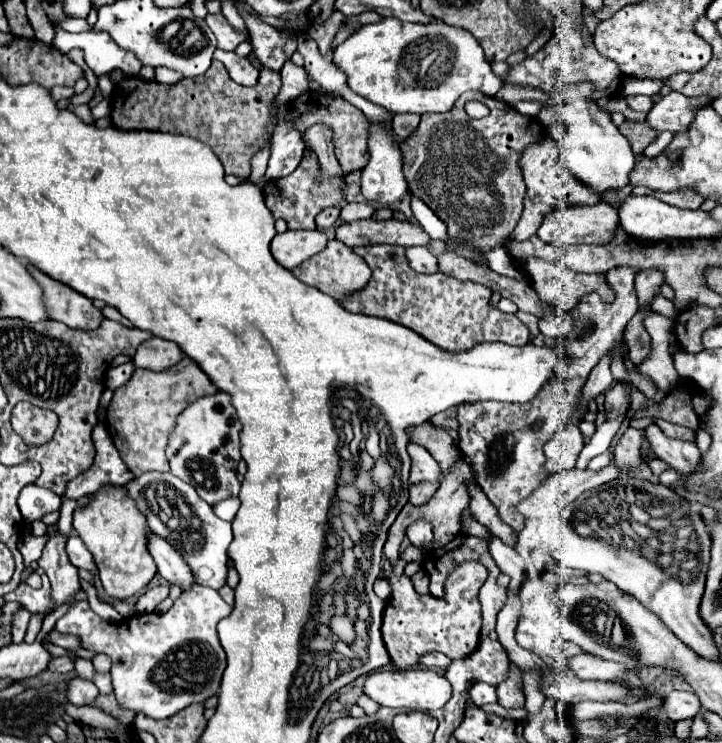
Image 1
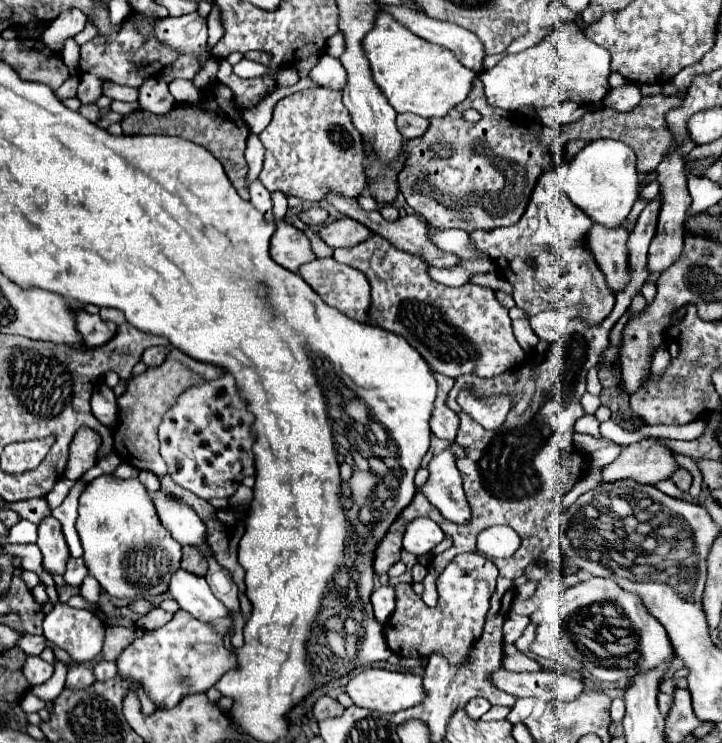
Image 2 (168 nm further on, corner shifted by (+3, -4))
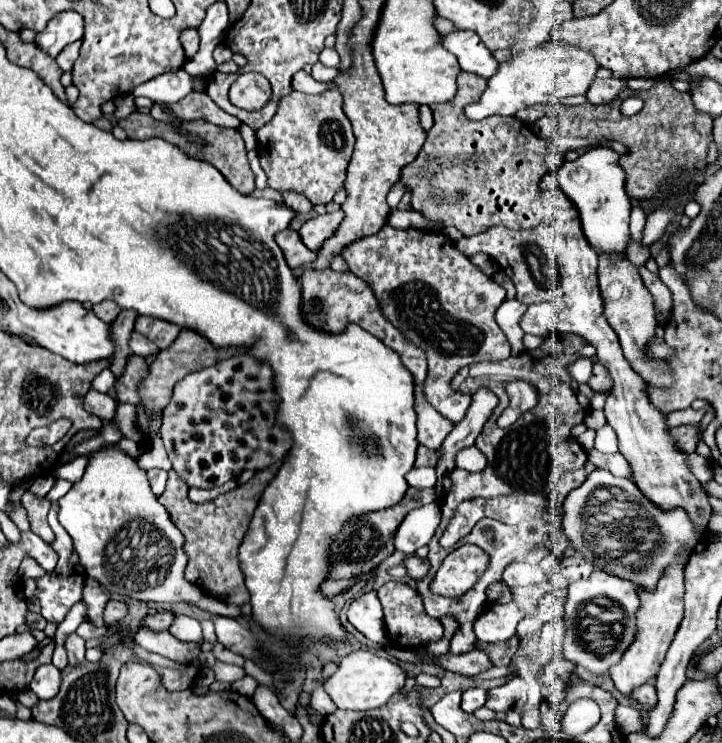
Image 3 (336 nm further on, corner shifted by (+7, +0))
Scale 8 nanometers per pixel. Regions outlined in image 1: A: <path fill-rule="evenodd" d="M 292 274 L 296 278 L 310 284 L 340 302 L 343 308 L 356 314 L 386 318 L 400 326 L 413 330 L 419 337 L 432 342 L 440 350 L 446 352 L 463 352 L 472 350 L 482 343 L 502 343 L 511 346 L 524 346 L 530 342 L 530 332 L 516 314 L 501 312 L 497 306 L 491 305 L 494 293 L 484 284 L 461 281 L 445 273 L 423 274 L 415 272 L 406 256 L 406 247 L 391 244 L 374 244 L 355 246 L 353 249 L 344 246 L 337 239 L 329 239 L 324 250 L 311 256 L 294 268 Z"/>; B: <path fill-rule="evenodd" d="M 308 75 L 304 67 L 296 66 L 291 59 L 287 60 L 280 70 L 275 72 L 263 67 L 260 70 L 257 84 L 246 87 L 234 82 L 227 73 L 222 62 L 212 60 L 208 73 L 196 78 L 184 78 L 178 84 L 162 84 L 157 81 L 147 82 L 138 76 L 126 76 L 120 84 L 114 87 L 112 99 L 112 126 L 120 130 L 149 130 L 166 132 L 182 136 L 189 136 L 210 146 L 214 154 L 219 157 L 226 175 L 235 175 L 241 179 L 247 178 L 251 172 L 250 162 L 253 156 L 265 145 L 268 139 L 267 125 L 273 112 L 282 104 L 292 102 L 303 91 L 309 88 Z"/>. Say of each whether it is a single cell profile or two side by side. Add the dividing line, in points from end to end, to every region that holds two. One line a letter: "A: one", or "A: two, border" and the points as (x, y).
A: two, border (351, 249), (363, 257), (371, 274), (363, 287), (340, 303)
B: two, border (280, 72), (281, 84), (271, 102), (272, 112)

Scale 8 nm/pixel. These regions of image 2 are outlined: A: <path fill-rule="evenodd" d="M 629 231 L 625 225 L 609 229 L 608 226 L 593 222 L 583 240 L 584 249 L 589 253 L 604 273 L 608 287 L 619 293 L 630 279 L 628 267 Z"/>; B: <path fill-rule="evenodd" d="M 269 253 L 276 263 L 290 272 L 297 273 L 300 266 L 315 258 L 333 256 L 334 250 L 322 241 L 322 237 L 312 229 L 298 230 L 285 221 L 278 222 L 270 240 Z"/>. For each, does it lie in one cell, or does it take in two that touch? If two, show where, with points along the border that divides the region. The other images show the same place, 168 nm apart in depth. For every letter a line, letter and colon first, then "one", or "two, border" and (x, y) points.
A: one
B: two, border (303, 231), (309, 244), (316, 257)

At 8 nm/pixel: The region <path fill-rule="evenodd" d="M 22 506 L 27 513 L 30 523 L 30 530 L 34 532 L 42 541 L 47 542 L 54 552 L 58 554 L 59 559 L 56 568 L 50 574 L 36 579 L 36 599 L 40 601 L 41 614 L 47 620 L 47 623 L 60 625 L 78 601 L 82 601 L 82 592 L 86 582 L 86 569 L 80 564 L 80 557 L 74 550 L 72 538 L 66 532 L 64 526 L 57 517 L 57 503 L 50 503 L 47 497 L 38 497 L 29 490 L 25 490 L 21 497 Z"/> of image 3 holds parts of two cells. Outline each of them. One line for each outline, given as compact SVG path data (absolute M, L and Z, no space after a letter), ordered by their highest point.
M25 490L21 497L22 506L27 513L30 530L48 545L54 541L55 534L47 520L52 503L47 497L38 497L29 490Z
M52 503L47 520L55 534L54 541L52 541L49 546L51 546L54 552L59 556L58 565L50 574L47 573L45 576L36 579L35 598L40 601L40 606L42 608L41 614L45 620L47 620L47 623L60 625L68 615L68 611L70 611L78 601L82 601L82 589L86 582L87 573L86 569L80 564L80 557L78 557L78 553L74 550L70 534L66 532L66 529L64 529L64 526L62 526L61 522L58 520L57 508L57 503Z

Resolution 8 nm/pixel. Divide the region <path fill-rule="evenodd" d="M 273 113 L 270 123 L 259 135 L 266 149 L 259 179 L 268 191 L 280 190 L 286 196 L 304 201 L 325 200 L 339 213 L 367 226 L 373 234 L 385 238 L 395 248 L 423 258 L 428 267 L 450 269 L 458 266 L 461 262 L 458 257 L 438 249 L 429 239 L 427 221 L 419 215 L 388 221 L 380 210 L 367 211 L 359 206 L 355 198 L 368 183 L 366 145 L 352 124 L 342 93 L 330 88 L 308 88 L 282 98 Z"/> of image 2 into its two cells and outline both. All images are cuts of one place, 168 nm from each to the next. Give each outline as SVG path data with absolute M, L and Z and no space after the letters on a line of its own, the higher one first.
M308 88L282 98L277 102L273 113L270 123L259 135L266 149L259 179L268 191L280 190L286 196L295 196L304 201L325 200L327 192L352 198L361 194L368 183L366 145L360 132L352 124L350 113L343 104L342 93L330 88Z
M333 192L325 193L325 201L332 205L339 213L344 214L348 218L353 218L362 225L367 226L368 229L372 230L373 234L385 238L403 252L408 252L414 256L418 256L424 259L424 262L428 264L428 267L437 267L442 269L450 269L458 266L461 262L458 257L454 254L447 254L443 250L438 249L427 235L427 221L421 219L419 215L406 215L402 218L397 218L396 221L388 221L381 215L381 211L367 211L359 206L355 198L344 197L343 194L337 194Z

